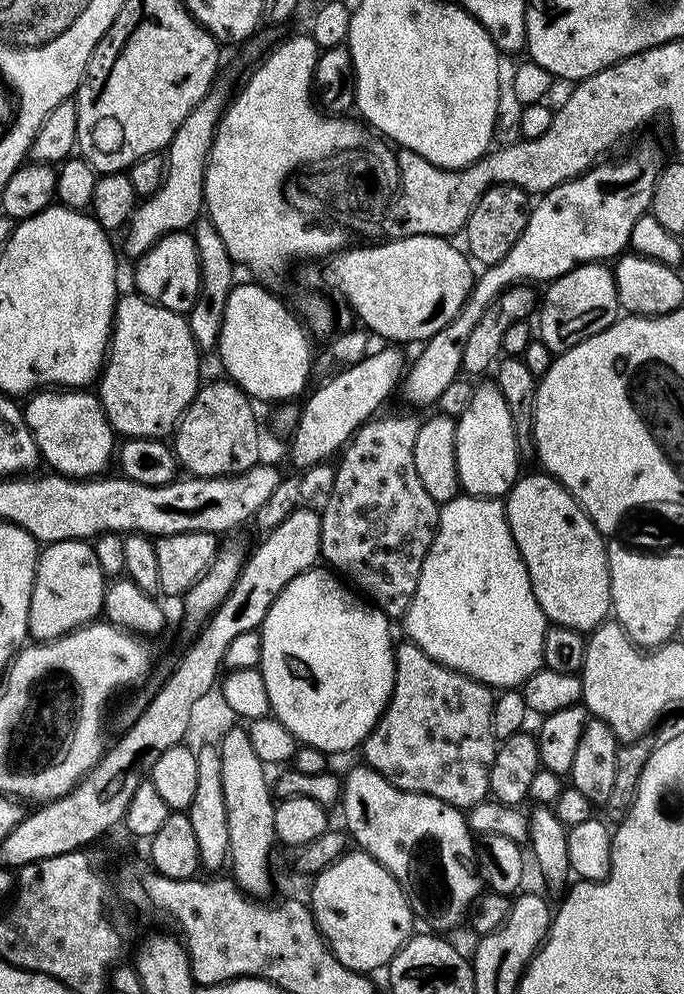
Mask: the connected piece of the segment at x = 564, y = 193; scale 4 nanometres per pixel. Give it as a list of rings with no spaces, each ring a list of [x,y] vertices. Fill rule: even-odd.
[[[648,148],[634,153],[629,160],[620,160],[617,164],[604,163],[597,163],[573,180],[543,193],[537,199],[540,201],[531,205],[526,230],[522,230],[522,238],[514,242],[510,254],[506,254],[502,262],[487,265],[481,271],[484,273],[475,277],[472,292],[460,313],[446,327],[438,330],[438,334],[423,341],[419,349],[421,352],[413,364],[411,361],[407,365],[402,380],[402,392],[404,388],[405,398],[414,407],[435,405],[442,390],[461,375],[462,346],[466,346],[470,330],[474,330],[478,318],[482,318],[497,296],[513,286],[532,282],[528,280],[554,281],[580,264],[611,261],[629,247],[628,239],[634,230],[634,222],[638,222],[638,218],[645,216],[652,207],[652,191],[661,165],[656,164],[656,156]]]

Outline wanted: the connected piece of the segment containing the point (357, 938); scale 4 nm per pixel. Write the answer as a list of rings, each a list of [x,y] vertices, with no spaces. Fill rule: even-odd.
[[[363,850],[345,851],[344,855],[328,868],[315,873],[312,884],[312,900],[310,907],[312,916],[319,926],[328,948],[336,955],[338,962],[355,972],[365,974],[375,973],[375,968],[383,969],[396,957],[396,952],[413,935],[412,923],[414,917],[412,908],[408,905],[402,886],[383,868],[373,856]]]

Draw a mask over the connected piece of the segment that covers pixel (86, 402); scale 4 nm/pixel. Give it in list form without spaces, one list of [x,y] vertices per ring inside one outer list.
[[[37,390],[27,397],[22,404],[22,415],[26,426],[30,430],[30,434],[34,438],[34,442],[38,446],[40,451],[41,461],[46,465],[49,464],[51,471],[53,473],[59,474],[61,476],[71,476],[73,480],[86,480],[89,478],[99,477],[101,474],[107,473],[109,471],[108,463],[113,463],[114,453],[118,448],[118,436],[114,431],[112,423],[108,421],[108,415],[104,412],[104,407],[100,401],[99,395],[92,390]]]

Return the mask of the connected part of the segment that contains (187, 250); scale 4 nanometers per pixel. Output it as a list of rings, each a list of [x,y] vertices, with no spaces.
[[[191,231],[166,234],[161,240],[154,242],[154,246],[146,250],[146,254],[139,256],[135,264],[135,291],[139,295],[166,306],[166,310],[181,314],[187,314],[192,309],[200,293],[200,259]]]

